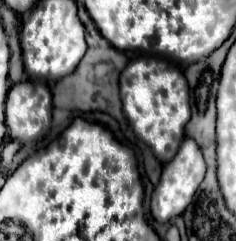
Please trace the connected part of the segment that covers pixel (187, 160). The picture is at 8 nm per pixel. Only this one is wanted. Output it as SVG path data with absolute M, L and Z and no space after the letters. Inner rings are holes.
M186 138L180 144L176 158L172 162L164 164L160 182L158 182L158 186L152 194L154 200L150 204L150 214L154 216L154 220L156 222L170 222L172 218L180 216L186 210L186 206L194 200L194 194L196 194L204 174L206 174L206 164L204 164L204 158L202 158L202 150L198 148L198 144L192 138ZM152 208L154 208L154 212L152 212Z

